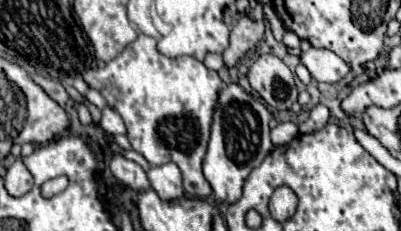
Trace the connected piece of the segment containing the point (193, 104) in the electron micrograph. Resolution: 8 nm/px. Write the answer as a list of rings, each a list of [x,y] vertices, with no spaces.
[[[140,33],[134,43],[100,69],[100,75],[100,93],[124,119],[132,149],[144,155],[150,165],[176,163],[184,177],[184,189],[194,197],[208,197],[212,187],[202,175],[202,159],[218,91],[224,87],[218,73],[192,57],[170,59],[162,55],[158,41]]]

